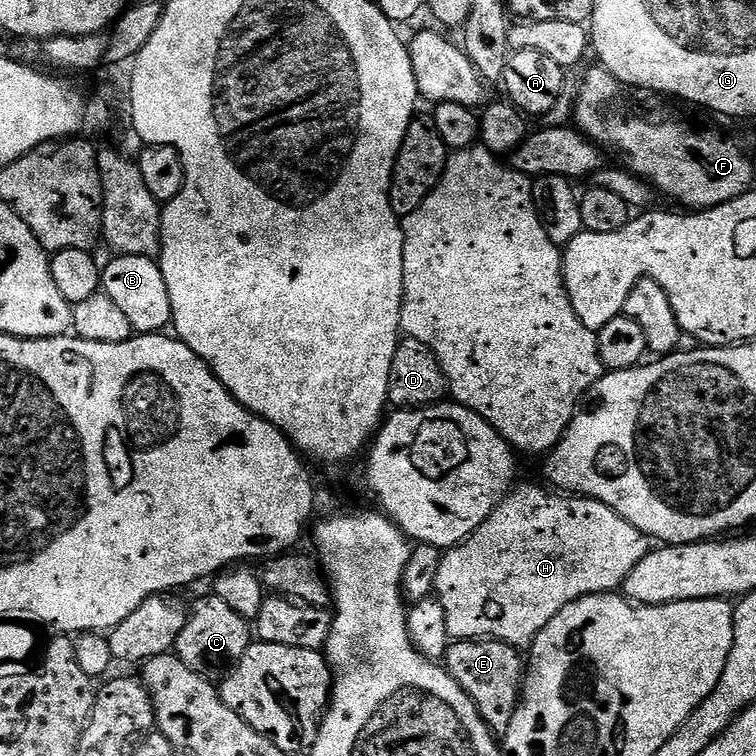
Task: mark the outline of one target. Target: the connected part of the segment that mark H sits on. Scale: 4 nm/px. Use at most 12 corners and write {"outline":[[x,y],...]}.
{"outline":[[513,487],[441,555],[453,641],[527,649],[616,592],[649,537],[610,506]]}

